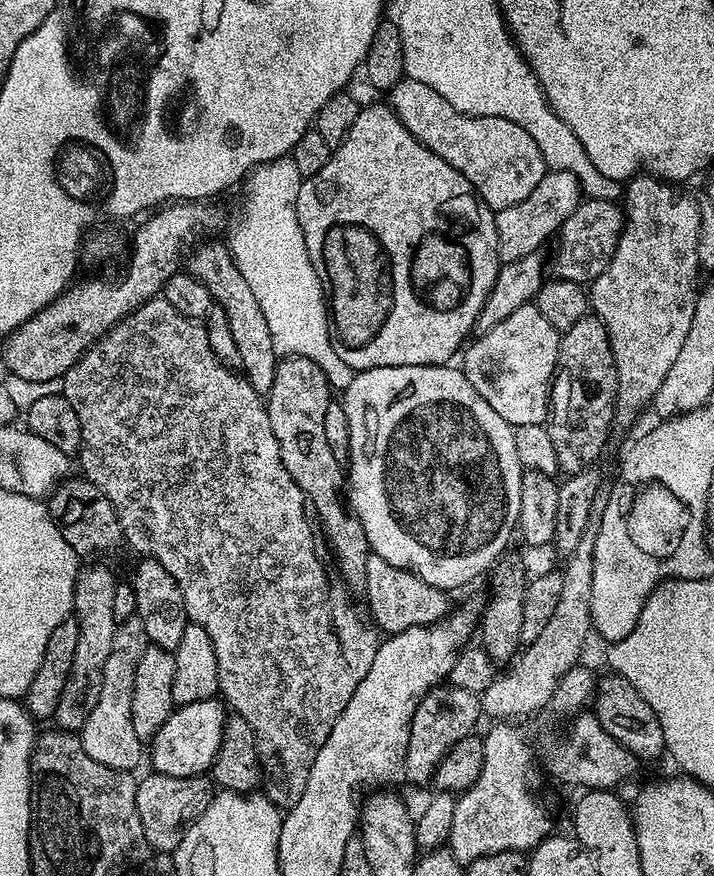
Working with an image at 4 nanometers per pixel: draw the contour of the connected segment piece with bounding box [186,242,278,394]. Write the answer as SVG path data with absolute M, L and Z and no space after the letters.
M200 242L191 249L186 260L186 271L206 290L210 290L213 301L226 314L226 322L230 322L230 334L234 337L234 342L238 346L238 354L242 357L240 370L244 379L254 386L254 390L261 394L271 392L274 386L274 374L278 357L274 350L274 334L270 334L270 325L262 315L262 306L258 306L258 298L254 298L254 293L242 278L242 270L232 261L232 249L227 243L224 244L204 244Z

